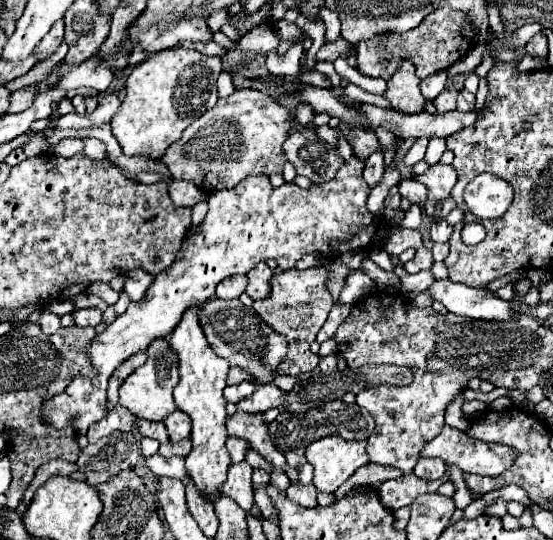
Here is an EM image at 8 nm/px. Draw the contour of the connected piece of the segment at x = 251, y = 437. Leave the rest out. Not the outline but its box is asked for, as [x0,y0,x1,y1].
[226,410,290,490]

